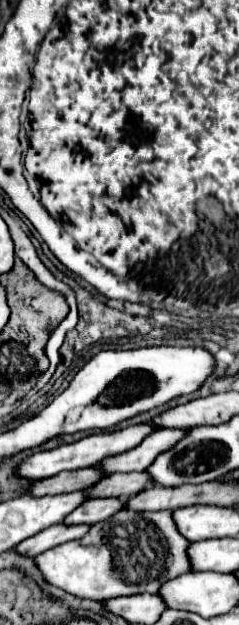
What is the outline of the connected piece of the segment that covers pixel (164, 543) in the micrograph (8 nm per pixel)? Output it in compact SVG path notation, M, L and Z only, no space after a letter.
M119 511L115 517L95 523L83 539L67 541L59 547L47 549L35 561L49 583L79 597L105 601L111 597L157 593L163 583L193 571L191 561L187 561L187 545L191 545L191 541L181 537L181 533L175 529L175 521L171 521L171 511Z

